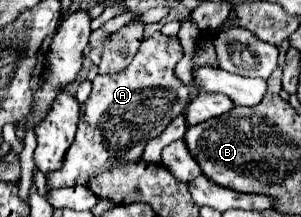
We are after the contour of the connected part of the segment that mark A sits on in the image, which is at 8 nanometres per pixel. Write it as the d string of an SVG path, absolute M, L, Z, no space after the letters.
M154 32L140 44L134 60L116 74L98 74L92 80L92 94L86 100L86 118L80 118L76 138L66 152L64 166L48 174L48 188L86 184L90 178L112 166L140 162L148 140L160 136L166 126L182 114L192 90L174 74L184 52L176 36Z

